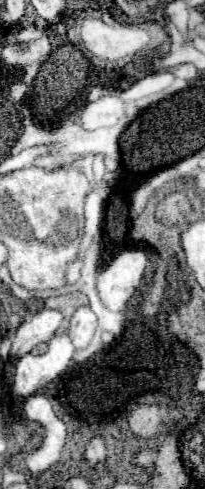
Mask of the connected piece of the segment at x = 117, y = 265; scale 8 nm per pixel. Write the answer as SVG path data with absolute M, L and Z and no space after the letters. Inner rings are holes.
M137 248L121 250L97 276L101 302L111 310L123 310L137 290L147 266L147 254Z

